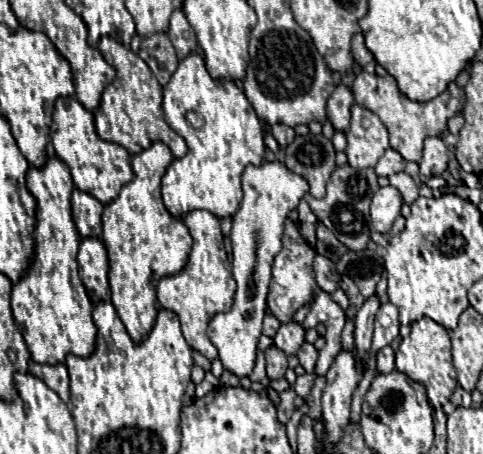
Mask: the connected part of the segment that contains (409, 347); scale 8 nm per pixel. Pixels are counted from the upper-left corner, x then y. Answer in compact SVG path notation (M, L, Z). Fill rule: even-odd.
M422 318L412 324L410 336L404 338L400 348L396 350L396 368L404 372L408 378L426 386L428 400L433 408L443 408L450 402L454 388L458 386L456 370L452 366L448 330L430 318Z

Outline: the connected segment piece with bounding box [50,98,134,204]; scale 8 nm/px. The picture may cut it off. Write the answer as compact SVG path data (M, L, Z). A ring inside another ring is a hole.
M76 98L56 100L56 108L50 124L50 136L56 156L68 166L72 174L74 186L82 192L88 192L102 204L110 204L112 200L116 200L120 188L134 178L130 154L120 144L106 142L96 134L92 112L88 112Z

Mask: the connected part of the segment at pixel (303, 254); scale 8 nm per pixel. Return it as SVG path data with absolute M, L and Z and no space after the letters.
M286 220L284 236L282 236L282 250L274 258L274 264L272 264L272 292L268 296L268 308L284 324L292 320L294 312L300 306L314 300L314 292L318 290L318 286L316 286L316 280L314 280L312 260L314 260L314 250L300 236L296 224L292 220Z

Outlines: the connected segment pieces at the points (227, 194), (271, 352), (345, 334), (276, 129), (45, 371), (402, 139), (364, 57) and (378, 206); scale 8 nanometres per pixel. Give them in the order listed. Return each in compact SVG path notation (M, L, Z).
M202 54L186 56L164 88L164 118L168 126L184 138L188 154L172 160L162 178L162 198L174 218L184 218L192 210L208 210L216 218L232 218L242 200L242 172L248 164L260 166L264 158L262 124L248 104L244 92L230 80L212 80Z
M270 346L264 354L266 354L266 372L268 372L268 378L270 380L284 378L284 372L288 370L286 354L280 352L280 348L276 348L276 346Z
M348 320L342 330L342 350L350 350L352 346L354 346L354 324L352 320Z
M276 124L276 126L272 126L272 136L276 138L276 142L280 144L280 148L286 148L292 140L294 140L294 130L292 128L288 128L288 126L284 126L284 124Z
M30 362L28 372L32 372L32 376L44 380L44 384L48 384L48 388L52 388L64 402L70 400L70 390L68 390L68 370L64 364L36 364Z
M360 72L354 78L352 94L354 94L356 104L378 114L378 118L384 122L384 126L390 132L390 146L396 152L400 152L406 160L412 160L412 162L422 160L422 142L428 136L440 136L446 130L446 122L454 114L464 110L464 100L466 100L464 90L456 82L450 82L448 88L442 94L438 94L436 98L432 98L428 102L416 102L398 90L398 84L390 74L376 76L376 74L368 74L368 72Z
M356 34L356 36L352 38L352 54L354 54L354 60L356 60L358 64L362 64L362 66L366 66L368 62L374 60L372 52L364 46L364 36L362 36L362 34Z
M394 186L380 188L372 196L370 204L370 225L378 232L390 232L394 220L400 216L402 194Z

